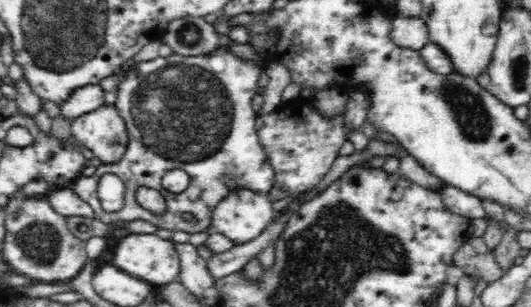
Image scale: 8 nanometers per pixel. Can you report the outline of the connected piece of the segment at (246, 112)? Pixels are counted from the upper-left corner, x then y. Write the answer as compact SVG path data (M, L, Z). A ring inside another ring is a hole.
M220 46L212 54L206 54L206 56L172 54L168 58L158 56L154 60L137 62L135 69L128 71L125 79L119 84L114 104L120 116L125 120L126 131L129 135L128 148L122 160L114 164L100 165L90 177L78 176L73 181L74 192L84 202L90 204L95 216L106 224L120 220L127 223L132 220L147 220L158 228L173 232L184 230L190 235L208 230L214 208L220 200L224 200L224 196L232 192L232 189L247 188L252 192L268 195L274 184L275 172L259 142L255 123L258 114L252 108L252 98L259 89L258 77L263 68L264 66L258 66L256 63L238 59L232 51ZM176 169L189 174L189 185L184 192L178 194L168 191L161 183L164 174ZM108 173L116 174L125 184L124 206L115 213L107 213L97 195L99 178ZM140 186L147 186L161 192L166 199L164 214L152 214L138 204L135 194ZM184 212L193 214L195 223L185 221L182 217Z

